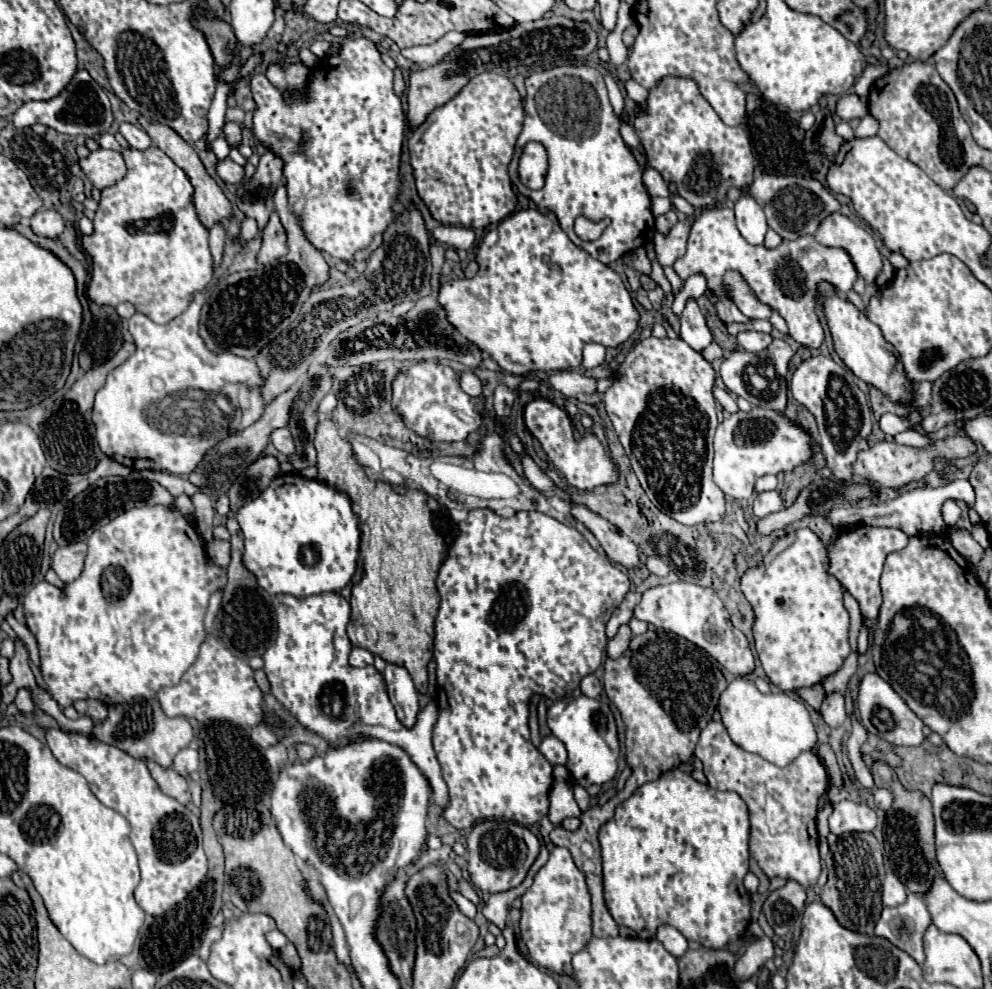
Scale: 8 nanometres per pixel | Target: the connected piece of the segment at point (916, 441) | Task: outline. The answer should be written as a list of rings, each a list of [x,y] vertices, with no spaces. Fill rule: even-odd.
[[[904,430],[904,432],[900,432],[900,434],[894,436],[894,442],[896,444],[924,448],[924,444],[930,444],[930,438],[924,436],[924,432],[918,432],[918,430]]]

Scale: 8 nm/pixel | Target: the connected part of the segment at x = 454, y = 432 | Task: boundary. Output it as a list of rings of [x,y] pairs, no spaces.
[[[418,362],[408,368],[408,372],[400,372],[392,380],[392,408],[396,414],[402,416],[404,424],[414,430],[418,436],[430,440],[430,442],[460,442],[466,440],[468,434],[476,432],[482,426],[482,412],[484,412],[486,396],[468,396],[462,392],[460,382],[458,382],[458,372],[452,370],[450,366],[438,364],[438,362]]]

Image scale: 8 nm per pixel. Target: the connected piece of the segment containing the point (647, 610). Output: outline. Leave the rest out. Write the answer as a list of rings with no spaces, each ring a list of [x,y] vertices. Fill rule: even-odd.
[[[674,582],[666,586],[650,588],[642,594],[640,604],[634,608],[634,616],[656,628],[670,630],[698,648],[704,648],[712,658],[716,658],[726,670],[736,676],[746,676],[754,670],[754,656],[748,646],[746,636],[732,626],[728,610],[712,588],[704,588],[690,582]]]

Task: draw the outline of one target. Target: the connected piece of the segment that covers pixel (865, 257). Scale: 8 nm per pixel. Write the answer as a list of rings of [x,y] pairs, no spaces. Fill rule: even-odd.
[[[836,212],[836,214],[828,216],[828,220],[824,220],[824,224],[820,224],[820,228],[816,232],[816,240],[822,246],[844,248],[848,252],[848,256],[852,258],[852,262],[856,262],[854,268],[856,268],[858,276],[866,284],[874,284],[876,276],[882,270],[882,254],[878,252],[876,242],[866,228],[858,226],[844,214]]]

